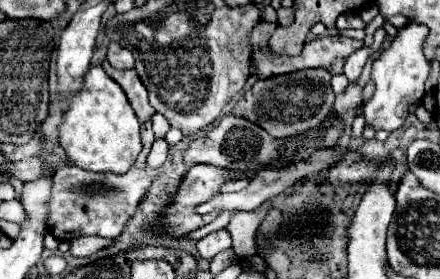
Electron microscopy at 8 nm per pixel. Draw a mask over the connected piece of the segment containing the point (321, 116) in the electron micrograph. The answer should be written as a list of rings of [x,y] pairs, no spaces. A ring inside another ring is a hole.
[[[299,70],[285,76],[257,80],[253,88],[237,100],[231,114],[251,120],[279,140],[299,136],[311,128],[317,128],[331,114],[335,94],[329,80],[331,74],[327,70]]]

